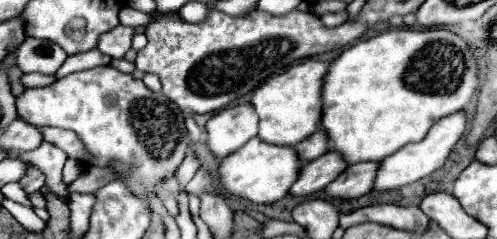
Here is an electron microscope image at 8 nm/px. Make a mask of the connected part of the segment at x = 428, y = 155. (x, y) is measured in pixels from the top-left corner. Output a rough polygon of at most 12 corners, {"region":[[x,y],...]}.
{"region":[[464,112],[378,164],[374,190],[396,190],[438,170],[466,128]]}

